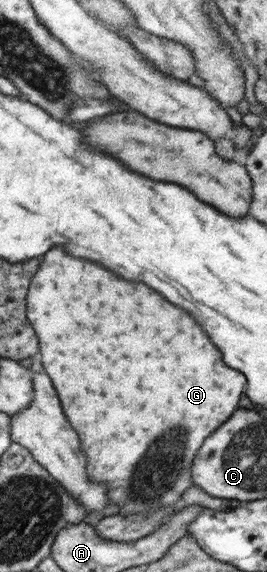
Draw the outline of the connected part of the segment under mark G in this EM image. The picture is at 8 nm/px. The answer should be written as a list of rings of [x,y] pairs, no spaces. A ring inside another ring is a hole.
[[[62,247],[52,249],[52,253],[48,253],[48,257],[44,257],[44,261],[41,261],[39,270],[31,279],[26,301],[26,316],[38,337],[40,355],[44,355],[41,359],[42,367],[46,365],[44,371],[52,377],[52,381],[56,381],[56,393],[60,393],[60,401],[64,401],[67,420],[80,435],[80,443],[82,443],[80,449],[87,460],[87,476],[95,482],[104,482],[107,485],[108,504],[120,504],[122,508],[118,514],[129,516],[149,514],[154,510],[182,503],[182,494],[194,485],[190,474],[192,457],[196,455],[204,439],[212,431],[216,431],[238,409],[240,397],[244,393],[246,377],[222,363],[220,349],[216,349],[216,345],[208,339],[202,327],[184,309],[168,303],[160,293],[156,293],[148,285],[142,285],[138,281],[126,281],[98,263],[68,255]]]

